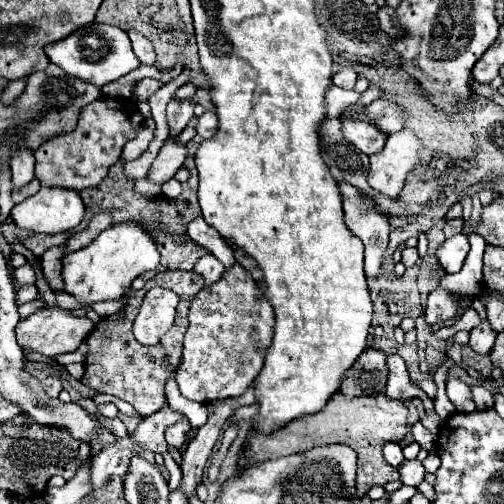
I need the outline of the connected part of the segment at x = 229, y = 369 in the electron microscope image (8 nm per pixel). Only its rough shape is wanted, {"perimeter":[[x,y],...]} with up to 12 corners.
{"perimeter":[[234,260],[190,300],[176,380],[242,396],[274,314]]}

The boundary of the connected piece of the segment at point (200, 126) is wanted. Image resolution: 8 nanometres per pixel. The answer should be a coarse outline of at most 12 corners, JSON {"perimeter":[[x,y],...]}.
{"perimeter":[[204,112],[196,122],[196,134],[214,136],[218,118]]}

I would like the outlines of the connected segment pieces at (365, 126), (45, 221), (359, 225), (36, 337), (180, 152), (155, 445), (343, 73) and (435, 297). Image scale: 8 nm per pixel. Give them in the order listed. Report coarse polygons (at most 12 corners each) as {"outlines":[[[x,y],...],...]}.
{"outlines":[[[364,104],[346,106],[340,114],[342,134],[364,154],[376,154],[386,134],[356,118]],[[42,186],[12,208],[16,226],[58,234],[80,224],[80,192]],[[340,184],[344,222],[366,246],[368,282],[380,274],[388,216]],[[44,306],[18,322],[16,338],[52,358],[94,330],[88,316]],[[164,142],[146,178],[164,184],[186,160],[186,148]],[[166,406],[144,418],[132,440],[162,454],[168,444],[164,430],[180,418]],[[342,68],[334,74],[332,82],[340,88],[352,90],[356,84],[354,72]],[[444,288],[428,294],[426,322],[454,318],[460,298]]]}

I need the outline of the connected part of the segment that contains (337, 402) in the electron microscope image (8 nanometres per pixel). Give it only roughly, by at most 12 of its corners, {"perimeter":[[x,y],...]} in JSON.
{"perimeter":[[350,398],[254,434],[240,464],[348,444],[358,454],[356,488],[398,478],[386,442],[410,430],[404,400]]}

